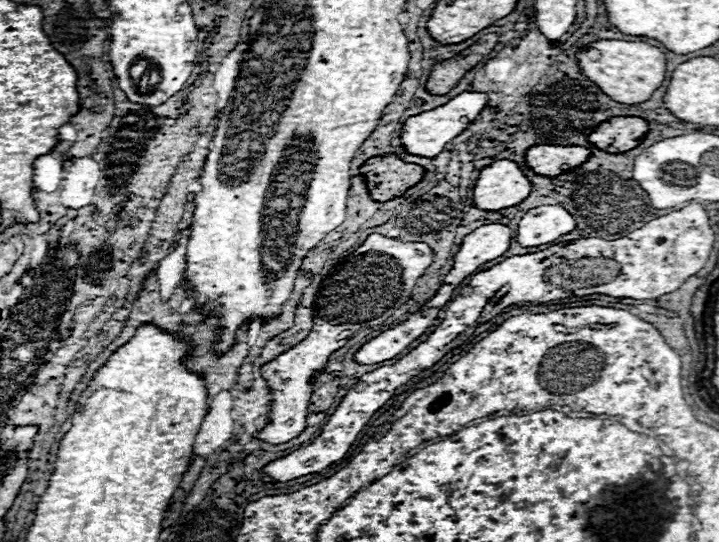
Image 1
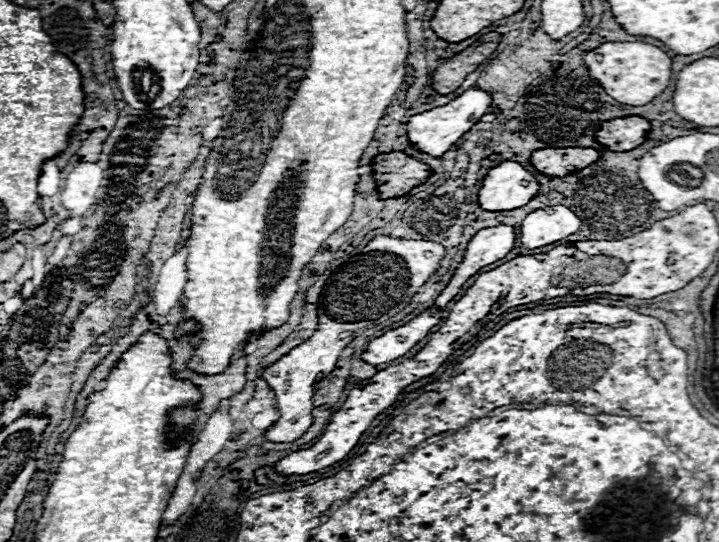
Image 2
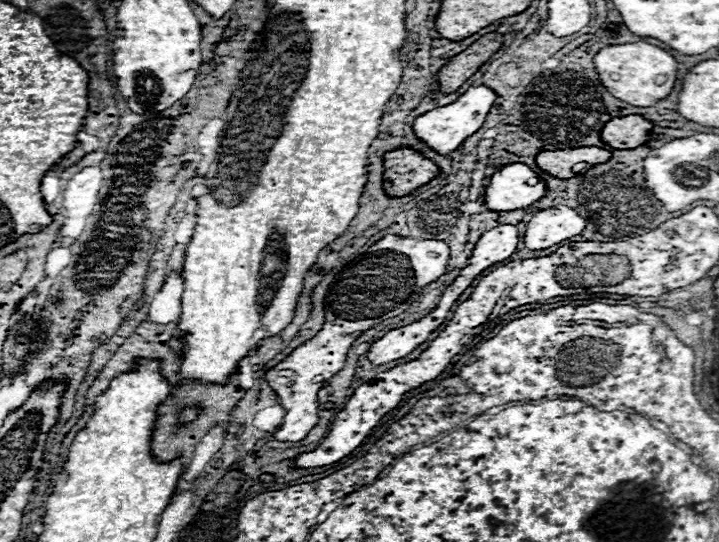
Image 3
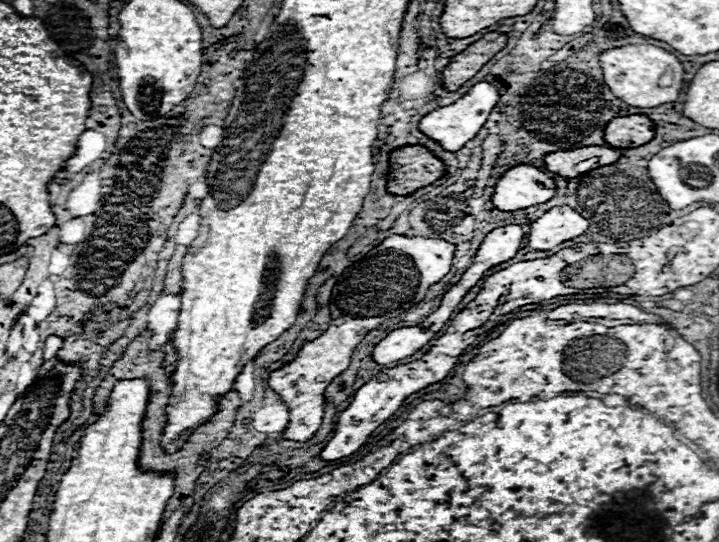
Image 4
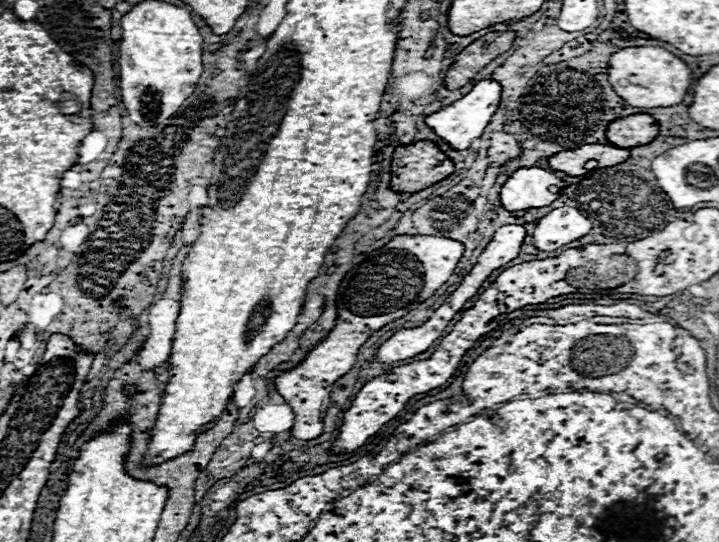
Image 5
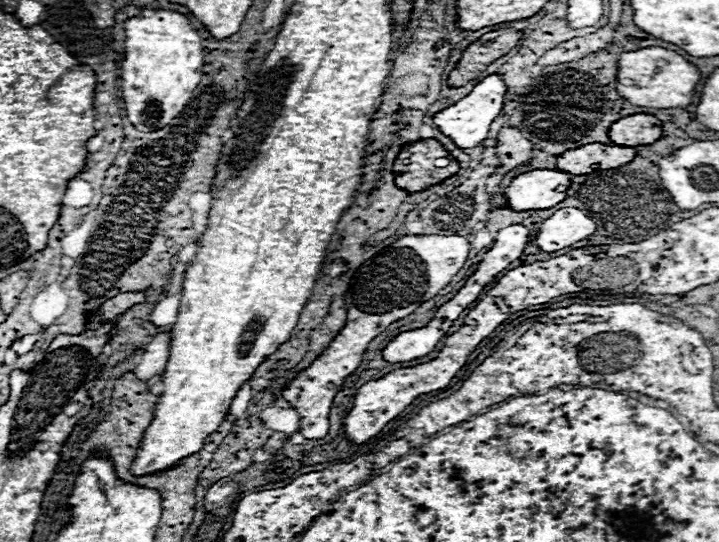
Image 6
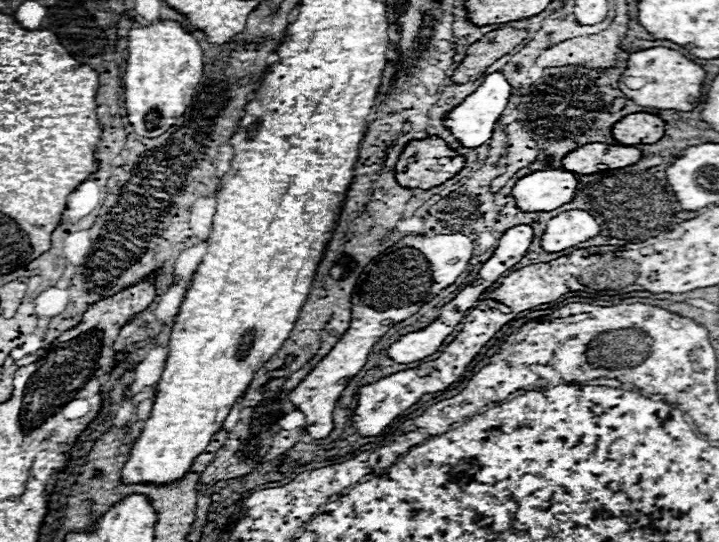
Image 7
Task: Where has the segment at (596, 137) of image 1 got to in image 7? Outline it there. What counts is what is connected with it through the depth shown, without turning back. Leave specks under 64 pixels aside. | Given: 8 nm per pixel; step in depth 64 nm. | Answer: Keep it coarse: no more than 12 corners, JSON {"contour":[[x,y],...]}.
{"contour":[[630,114],[612,126],[624,146],[654,144],[666,122],[656,114]]}

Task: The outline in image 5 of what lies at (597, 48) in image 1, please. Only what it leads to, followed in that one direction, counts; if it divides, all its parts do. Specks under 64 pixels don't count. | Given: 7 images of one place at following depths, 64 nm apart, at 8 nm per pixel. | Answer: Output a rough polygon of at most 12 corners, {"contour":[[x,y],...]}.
{"contour":[[660,46],[610,56],[614,92],[636,108],[682,102],[692,72]]}

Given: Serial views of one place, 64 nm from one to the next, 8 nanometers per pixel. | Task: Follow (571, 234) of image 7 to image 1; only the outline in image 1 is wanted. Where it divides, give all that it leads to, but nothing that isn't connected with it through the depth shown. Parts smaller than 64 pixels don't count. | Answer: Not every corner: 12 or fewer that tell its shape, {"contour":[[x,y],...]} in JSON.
{"contour":[[548,204],[516,228],[520,246],[550,244],[576,228],[574,216]]}

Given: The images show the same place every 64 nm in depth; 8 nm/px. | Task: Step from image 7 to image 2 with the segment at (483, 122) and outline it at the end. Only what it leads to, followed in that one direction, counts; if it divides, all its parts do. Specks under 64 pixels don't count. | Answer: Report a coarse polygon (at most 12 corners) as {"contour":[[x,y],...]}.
{"contour":[[470,88],[410,116],[408,140],[442,156],[486,114],[492,96]]}

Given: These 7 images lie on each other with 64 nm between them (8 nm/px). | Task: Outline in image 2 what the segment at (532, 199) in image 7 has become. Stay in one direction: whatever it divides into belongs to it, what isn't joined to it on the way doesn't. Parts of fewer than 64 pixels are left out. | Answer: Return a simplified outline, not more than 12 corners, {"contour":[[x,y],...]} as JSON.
{"contour":[[518,162],[490,168],[478,190],[488,212],[522,208],[538,182]]}

